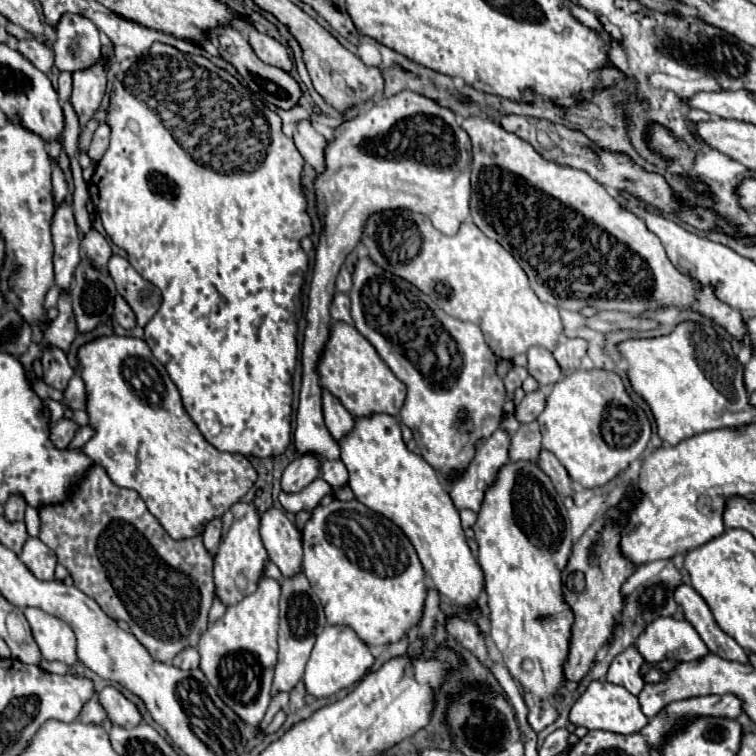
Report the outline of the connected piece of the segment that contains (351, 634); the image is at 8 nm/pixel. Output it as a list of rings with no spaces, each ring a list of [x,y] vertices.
[[[327,625],[323,629],[323,633],[317,637],[317,643],[315,643],[311,657],[307,661],[307,667],[305,667],[303,681],[311,695],[329,697],[345,687],[351,687],[353,683],[361,681],[369,673],[373,663],[375,663],[375,657],[371,653],[369,645],[365,641],[361,641],[359,635],[351,627]]]

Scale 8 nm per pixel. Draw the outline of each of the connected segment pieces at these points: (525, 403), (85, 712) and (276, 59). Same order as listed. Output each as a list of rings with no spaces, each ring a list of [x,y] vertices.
[[[537,389],[533,393],[527,393],[525,399],[517,405],[517,411],[515,411],[515,417],[521,421],[521,423],[531,423],[539,417],[539,413],[543,411],[545,407],[545,401],[547,401],[547,395],[543,389]]]
[[[97,697],[89,699],[89,701],[83,705],[83,709],[81,709],[81,721],[83,721],[83,723],[101,723],[101,721],[105,721],[105,719],[107,719],[107,711],[105,711],[105,707],[99,703]]]
[[[251,29],[249,31],[249,43],[251,43],[255,55],[261,61],[265,61],[267,65],[279,67],[279,69],[283,69],[287,73],[293,69],[293,61],[289,57],[287,49],[279,41],[275,41],[273,37],[269,37],[265,33],[259,33],[257,29]]]

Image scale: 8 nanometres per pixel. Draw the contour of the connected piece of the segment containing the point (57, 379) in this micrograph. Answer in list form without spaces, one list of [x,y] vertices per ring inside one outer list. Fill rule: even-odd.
[[[51,347],[41,357],[41,363],[43,363],[43,379],[45,379],[45,383],[59,389],[59,391],[65,391],[67,385],[69,385],[69,379],[75,373],[73,367],[67,361],[67,355],[61,349]]]

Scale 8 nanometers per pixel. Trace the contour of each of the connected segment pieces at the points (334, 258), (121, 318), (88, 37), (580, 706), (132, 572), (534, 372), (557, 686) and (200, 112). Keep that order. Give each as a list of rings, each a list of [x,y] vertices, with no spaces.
[[[401,91],[389,99],[375,103],[365,115],[357,115],[345,123],[345,129],[339,137],[335,137],[327,145],[327,171],[317,177],[315,189],[319,203],[327,209],[325,213],[325,229],[321,233],[321,241],[317,245],[315,271],[309,291],[309,311],[307,311],[307,329],[303,341],[303,387],[301,401],[297,409],[297,427],[295,427],[295,447],[299,453],[317,453],[325,459],[339,459],[339,445],[333,441],[331,433],[323,423],[323,407],[321,407],[321,379],[317,373],[317,365],[321,361],[323,349],[329,341],[333,319],[329,307],[335,295],[335,279],[339,269],[343,267],[345,257],[355,249],[361,239],[363,223],[367,215],[375,211],[387,209],[409,209],[427,215],[435,229],[445,235],[455,235],[463,221],[471,217],[469,201],[471,201],[471,141],[463,127],[457,125],[455,113],[449,107],[443,107],[435,99],[429,99],[421,93]]]
[[[115,297],[115,319],[123,329],[133,329],[137,325],[135,313],[131,311],[131,307],[125,303],[123,297]]]
[[[63,15],[63,19],[55,29],[57,41],[53,43],[53,51],[55,51],[55,67],[59,71],[85,71],[99,61],[101,55],[99,31],[89,19],[83,19],[81,15]]]
[[[593,681],[587,687],[587,691],[577,699],[577,703],[571,709],[569,721],[575,723],[577,727],[583,725],[587,729],[603,729],[603,731],[611,731],[611,733],[619,733],[619,735],[637,733],[641,727],[645,727],[649,723],[649,719],[641,711],[639,699],[633,693],[629,693],[623,685],[599,683],[599,681]]]
[[[99,465],[89,467],[65,503],[41,507],[39,517],[39,539],[55,551],[59,563],[71,573],[75,587],[91,597],[111,619],[125,621],[153,659],[171,663],[179,651],[199,643],[209,625],[207,613],[215,599],[213,557],[203,547],[201,535],[183,541],[171,539],[149,513],[139,493],[115,485]]]
[[[531,347],[527,357],[529,357],[527,371],[531,377],[535,377],[539,381],[539,385],[543,385],[543,387],[555,385],[557,381],[561,381],[565,377],[565,371],[561,369],[561,365],[557,363],[557,359],[553,357],[551,351],[547,351],[543,347]]]
[[[507,463],[499,471],[497,481],[485,493],[485,501],[473,531],[479,543],[477,561],[485,573],[491,639],[501,651],[511,677],[519,681],[525,705],[529,709],[529,725],[539,733],[559,717],[557,703],[561,699],[561,691],[565,689],[563,665],[569,653],[571,627],[575,621],[573,611],[561,591],[561,571],[567,565],[573,543],[563,497],[553,489],[549,477],[541,469],[531,467],[531,463]]]
[[[153,43],[149,53],[119,63],[113,79],[113,93],[107,109],[107,123],[111,127],[111,145],[97,163],[97,169],[89,181],[89,195],[101,217],[105,233],[115,245],[127,251],[129,263],[139,275],[163,293],[163,303],[153,319],[145,325],[145,341],[153,351],[153,357],[165,365],[171,381],[177,385],[183,405],[203,437],[219,451],[241,453],[245,457],[279,457],[291,443],[291,377],[297,363],[297,319],[299,297],[307,275],[309,257],[301,249],[301,239],[313,233],[311,217],[307,213],[307,201],[301,185],[303,157],[299,155],[293,139],[281,131],[281,117],[267,109],[261,101],[251,97],[251,91],[243,87],[225,69],[213,65],[207,57],[187,55],[175,47]]]

